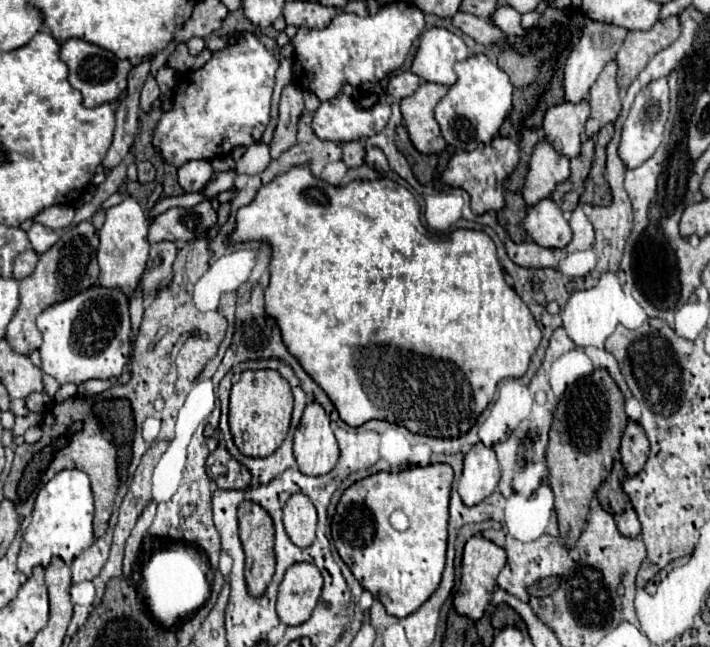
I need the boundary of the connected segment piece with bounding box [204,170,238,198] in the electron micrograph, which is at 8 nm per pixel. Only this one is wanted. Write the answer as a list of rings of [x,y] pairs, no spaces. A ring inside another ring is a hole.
[[[228,170],[228,172],[216,172],[214,176],[212,176],[212,180],[206,184],[206,188],[204,188],[204,194],[208,196],[208,198],[214,198],[216,194],[220,194],[220,192],[224,192],[224,190],[230,190],[232,186],[234,186],[234,182],[236,182],[236,170]]]

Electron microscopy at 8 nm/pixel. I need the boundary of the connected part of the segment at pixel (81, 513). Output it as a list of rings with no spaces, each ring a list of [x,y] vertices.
[[[62,470],[58,472],[36,496],[32,520],[26,528],[26,534],[20,547],[17,568],[25,576],[31,576],[35,566],[46,568],[53,556],[60,556],[66,564],[70,564],[76,556],[80,556],[92,542],[92,492],[88,476],[80,470]]]

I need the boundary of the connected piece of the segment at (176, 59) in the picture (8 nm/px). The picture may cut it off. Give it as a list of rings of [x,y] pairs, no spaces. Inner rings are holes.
[[[180,42],[180,44],[176,44],[176,48],[170,54],[170,58],[168,58],[166,64],[170,68],[174,68],[174,70],[184,70],[186,72],[186,70],[192,70],[192,68],[194,70],[202,68],[210,58],[212,58],[212,52],[208,48],[204,48],[204,52],[198,54],[198,56],[190,56],[186,42]]]

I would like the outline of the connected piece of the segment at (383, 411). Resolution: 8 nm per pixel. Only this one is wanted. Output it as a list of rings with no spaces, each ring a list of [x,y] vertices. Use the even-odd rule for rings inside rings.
[[[292,168],[284,176],[278,176],[270,184],[264,184],[256,194],[256,200],[238,210],[236,232],[230,236],[234,242],[266,240],[272,246],[270,262],[270,286],[266,288],[268,314],[280,324],[284,344],[288,352],[302,364],[310,378],[328,394],[334,402],[340,418],[348,426],[362,426],[368,420],[386,420],[408,428],[414,434],[430,438],[460,438],[470,432],[478,416],[494,398],[496,386],[504,378],[522,378],[528,370],[530,358],[536,352],[542,332],[520,296],[506,284],[504,270],[500,266],[496,246],[492,238],[482,230],[454,230],[450,234],[432,234],[420,222],[420,204],[404,186],[380,178],[374,182],[352,180],[346,186],[328,186],[314,178],[308,168]]]

